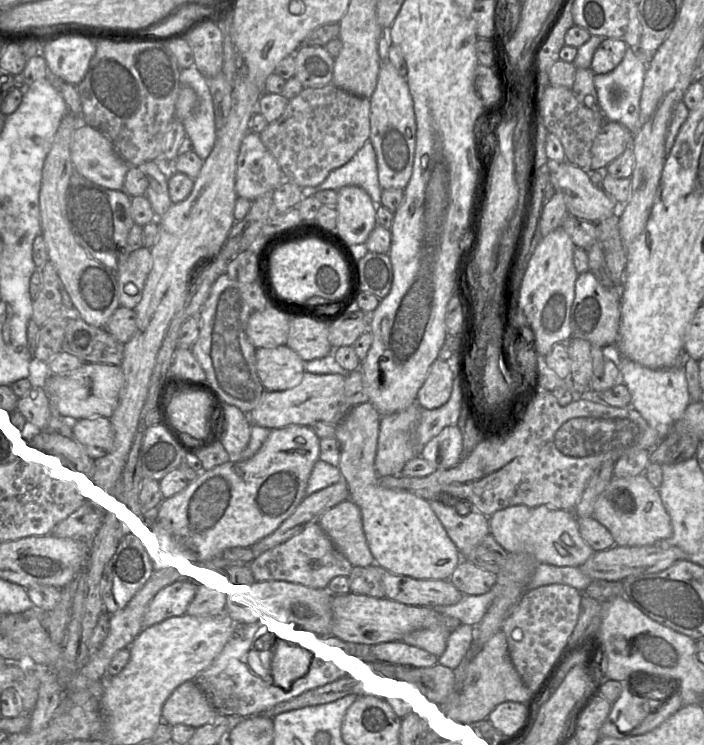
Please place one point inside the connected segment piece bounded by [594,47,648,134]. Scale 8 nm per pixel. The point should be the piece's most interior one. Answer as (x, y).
(619, 92)

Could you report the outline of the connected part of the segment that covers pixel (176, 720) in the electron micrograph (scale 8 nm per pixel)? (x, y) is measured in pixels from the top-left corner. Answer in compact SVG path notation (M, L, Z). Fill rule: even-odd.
M188 680L166 700L162 719L170 726L184 724L197 729L210 723L218 713L196 681Z

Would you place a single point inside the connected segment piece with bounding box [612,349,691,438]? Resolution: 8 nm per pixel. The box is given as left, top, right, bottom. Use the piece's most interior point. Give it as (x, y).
(661, 396)

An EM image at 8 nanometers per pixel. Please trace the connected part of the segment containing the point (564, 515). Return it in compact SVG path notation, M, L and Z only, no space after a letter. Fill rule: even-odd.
M515 505L492 514L489 517L489 528L490 534L508 553L526 552L538 563L579 567L594 553L580 535L574 511L547 505Z

